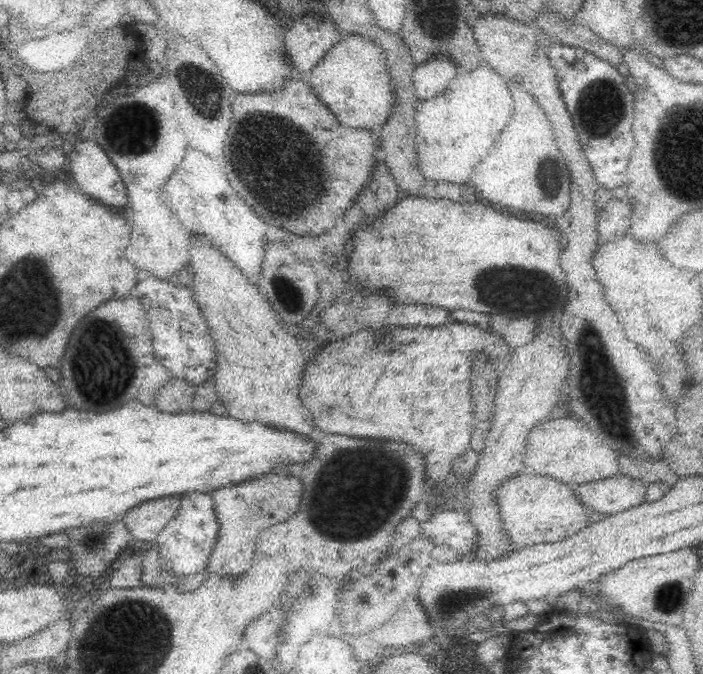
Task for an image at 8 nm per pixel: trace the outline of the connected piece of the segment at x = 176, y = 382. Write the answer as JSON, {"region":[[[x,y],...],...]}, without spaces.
{"region":[[[174,377],[155,394],[156,408],[164,414],[180,414],[188,412],[192,406],[192,396],[196,387],[190,386],[185,380]]]}

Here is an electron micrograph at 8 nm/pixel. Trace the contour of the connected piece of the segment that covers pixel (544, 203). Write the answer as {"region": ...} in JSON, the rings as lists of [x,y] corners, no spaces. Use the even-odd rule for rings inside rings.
{"region":[[[510,82],[510,90],[512,90],[514,100],[516,100],[514,122],[510,122],[504,128],[500,138],[494,142],[490,154],[486,156],[486,160],[482,164],[478,164],[476,170],[472,172],[470,180],[472,180],[472,186],[492,204],[500,204],[504,208],[536,212],[536,214],[541,214],[547,220],[552,221],[562,217],[566,212],[564,208],[569,208],[571,204],[569,172],[566,172],[566,168],[560,162],[554,134],[552,134],[550,124],[544,118],[542,110],[538,108],[538,104],[522,90],[521,85],[518,86],[515,82]],[[520,122],[528,122],[528,124],[522,126]],[[548,160],[552,160],[556,164],[556,168],[558,168],[556,174],[564,176],[564,180],[568,182],[566,186],[560,186],[558,192],[546,192],[546,188],[542,184],[544,180],[542,180],[540,172],[544,170],[544,164]],[[550,216],[554,216],[554,218],[550,218]]]}

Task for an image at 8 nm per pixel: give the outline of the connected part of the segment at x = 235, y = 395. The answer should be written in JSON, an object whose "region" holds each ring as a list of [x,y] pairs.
{"region":[[[190,236],[189,238],[191,246],[189,249],[189,260],[192,264],[192,272],[194,272],[196,278],[194,278],[194,296],[198,300],[198,304],[202,306],[204,310],[203,316],[206,318],[207,324],[210,326],[210,332],[212,335],[212,340],[214,342],[214,352],[215,358],[217,360],[217,370],[215,372],[213,379],[213,385],[215,388],[215,393],[217,400],[220,400],[220,404],[224,406],[226,414],[242,424],[264,424],[268,428],[276,428],[276,430],[286,430],[286,432],[292,432],[296,436],[302,436],[302,438],[310,438],[312,432],[314,432],[314,416],[304,408],[304,403],[300,399],[300,386],[302,386],[302,374],[304,374],[304,368],[308,364],[308,354],[305,352],[302,346],[299,344],[299,339],[294,335],[293,331],[288,329],[288,325],[282,323],[276,313],[273,311],[273,308],[270,306],[270,303],[267,301],[264,293],[260,292],[260,289],[256,288],[253,284],[250,284],[245,276],[240,274],[240,271],[233,266],[233,264],[220,255],[218,251],[214,251],[214,247],[208,243],[205,238],[197,238],[197,236]]]}

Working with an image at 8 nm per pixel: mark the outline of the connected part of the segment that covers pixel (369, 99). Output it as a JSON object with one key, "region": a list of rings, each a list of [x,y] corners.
{"region":[[[343,35],[312,69],[308,84],[314,94],[328,104],[340,124],[348,128],[381,127],[394,112],[396,94],[386,67],[386,51],[362,35]]]}

